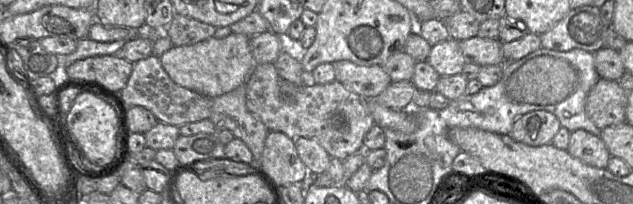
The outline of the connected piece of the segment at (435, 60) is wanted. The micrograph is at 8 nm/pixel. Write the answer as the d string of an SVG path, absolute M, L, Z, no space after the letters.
M449 38L432 45L427 62L440 76L451 76L462 73L466 58L462 52L460 41Z

